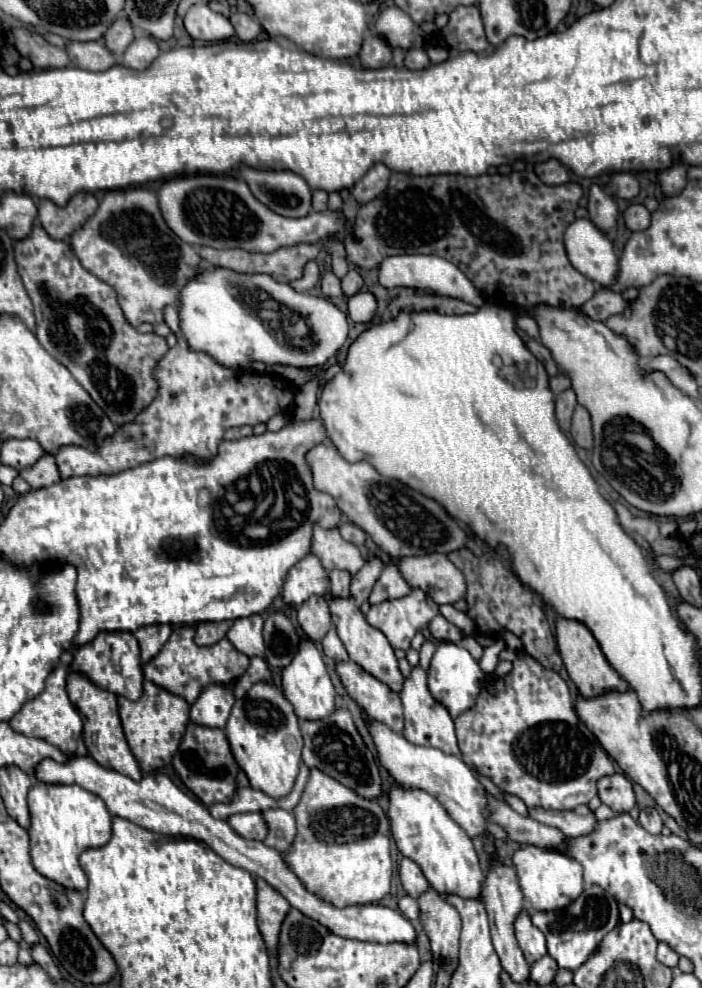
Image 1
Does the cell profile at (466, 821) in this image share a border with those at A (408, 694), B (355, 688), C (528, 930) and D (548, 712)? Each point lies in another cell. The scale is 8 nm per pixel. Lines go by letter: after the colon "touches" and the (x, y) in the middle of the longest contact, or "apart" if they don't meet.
A: touches (429, 746)
B: touches (381, 722)
C: apart
D: touches (464, 761)

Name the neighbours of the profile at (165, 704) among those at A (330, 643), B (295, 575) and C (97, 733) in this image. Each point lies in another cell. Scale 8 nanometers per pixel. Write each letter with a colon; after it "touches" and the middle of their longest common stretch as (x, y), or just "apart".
A: apart
B: apart
C: touches (126, 739)

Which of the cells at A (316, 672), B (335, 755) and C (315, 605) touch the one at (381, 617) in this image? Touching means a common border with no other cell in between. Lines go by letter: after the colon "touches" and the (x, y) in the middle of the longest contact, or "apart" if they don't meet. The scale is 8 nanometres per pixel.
A: apart
B: apart
C: apart

